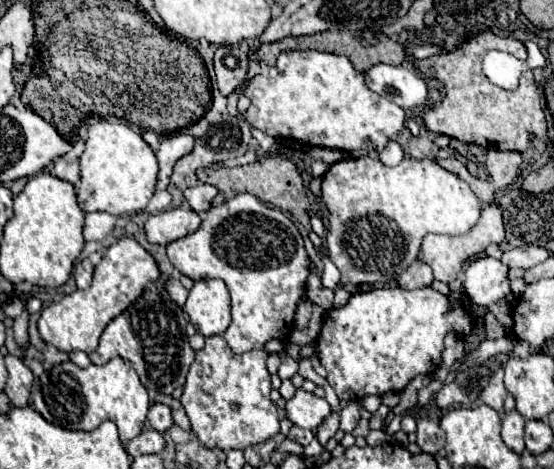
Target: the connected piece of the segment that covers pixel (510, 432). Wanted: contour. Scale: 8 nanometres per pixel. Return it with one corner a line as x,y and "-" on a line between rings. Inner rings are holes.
517,409
505,413
501,437
503,437
503,441
505,441
515,453
523,453
523,451
525,451
523,433
525,433
525,417
523,417

